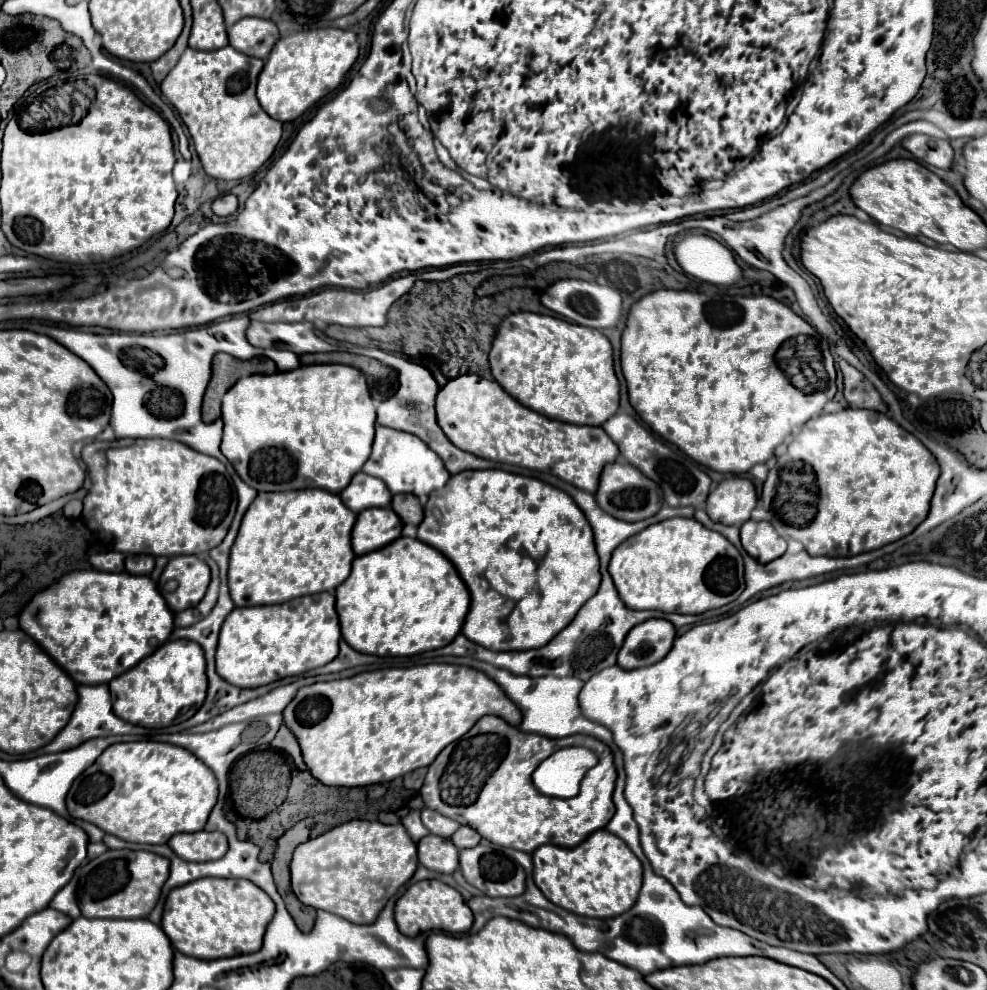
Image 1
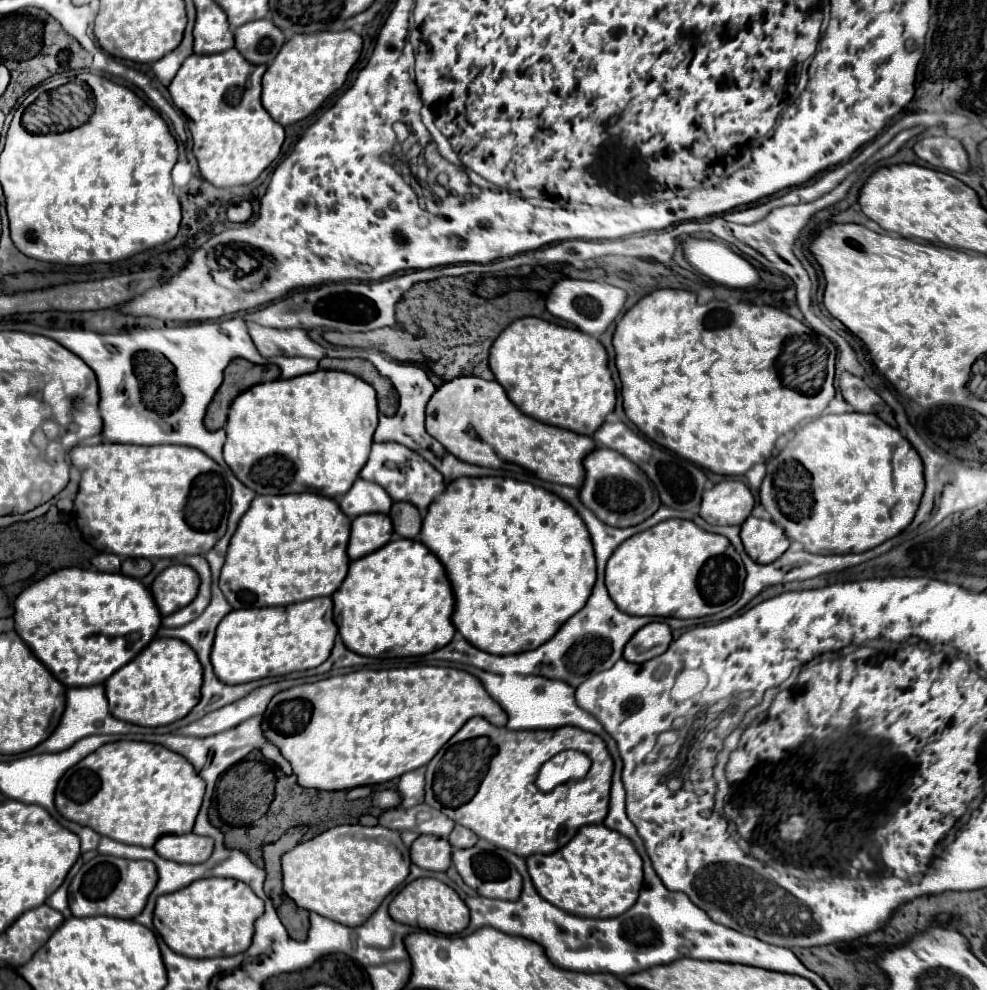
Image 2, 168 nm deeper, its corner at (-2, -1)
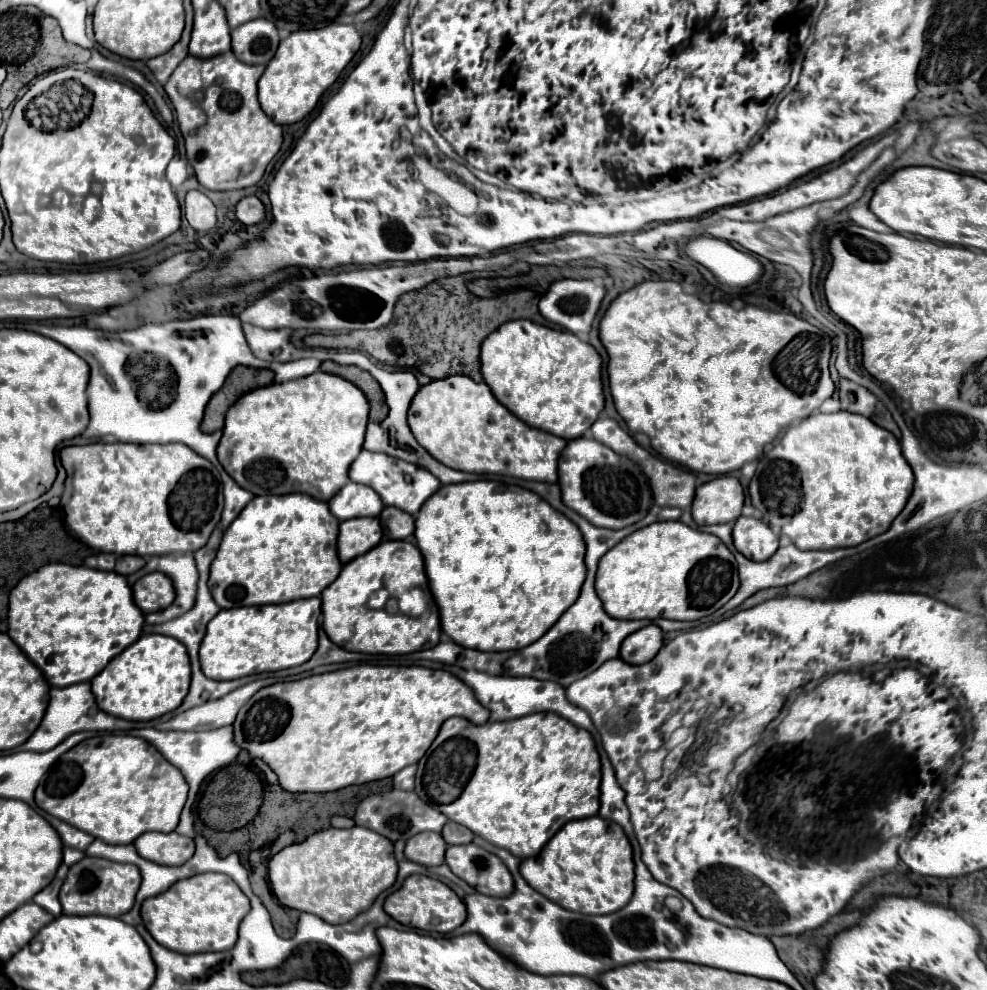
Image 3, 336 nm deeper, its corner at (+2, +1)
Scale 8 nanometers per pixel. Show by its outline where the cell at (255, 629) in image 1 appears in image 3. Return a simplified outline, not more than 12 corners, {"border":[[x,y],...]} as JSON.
{"border":[[320,599],[220,611],[200,645],[216,681],[306,663]]}

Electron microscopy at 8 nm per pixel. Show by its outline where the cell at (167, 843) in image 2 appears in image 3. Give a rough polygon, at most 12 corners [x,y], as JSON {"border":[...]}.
{"border":[[144,833],[136,853],[158,865],[184,865],[194,855],[190,837]]}

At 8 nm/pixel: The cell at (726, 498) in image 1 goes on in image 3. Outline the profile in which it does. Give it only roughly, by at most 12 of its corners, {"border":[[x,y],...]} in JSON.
{"border":[[718,477],[696,489],[698,525],[740,517],[744,489],[736,477]]}

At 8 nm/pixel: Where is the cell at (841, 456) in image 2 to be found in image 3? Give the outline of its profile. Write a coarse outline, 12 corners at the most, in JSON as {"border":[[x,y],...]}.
{"border":[[816,413],[748,493],[798,549],[856,547],[904,509],[898,439]]}

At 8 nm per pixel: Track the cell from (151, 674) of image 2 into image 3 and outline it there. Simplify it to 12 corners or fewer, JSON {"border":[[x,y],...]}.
{"border":[[140,635],[90,685],[102,711],[150,721],[190,687],[174,637]]}

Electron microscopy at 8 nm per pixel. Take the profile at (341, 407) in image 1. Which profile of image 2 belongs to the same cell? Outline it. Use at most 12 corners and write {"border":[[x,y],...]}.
{"border":[[346,371],[258,383],[224,461],[258,495],[344,495],[376,391]]}

